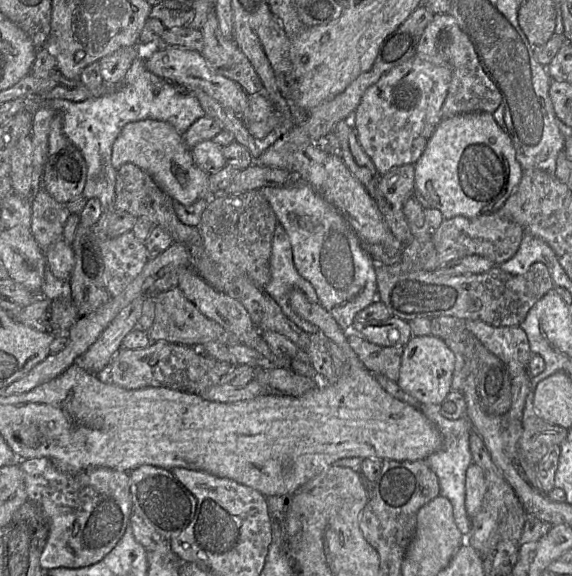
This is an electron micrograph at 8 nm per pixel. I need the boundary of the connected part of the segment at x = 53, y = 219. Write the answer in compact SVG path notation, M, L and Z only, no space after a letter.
M42 188L31 201L29 230L42 252L52 243L63 239L67 219L72 213L66 205L54 200Z

